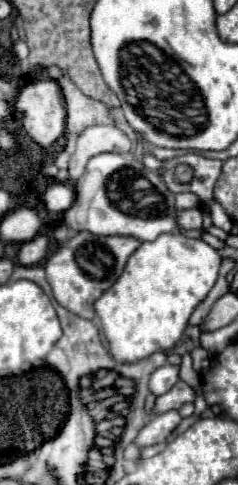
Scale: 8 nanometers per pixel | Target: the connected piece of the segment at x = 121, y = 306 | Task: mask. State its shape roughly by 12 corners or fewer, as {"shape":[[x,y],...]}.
{"shape":[[160,234],[94,302],[116,364],[170,350],[218,278],[202,238]]}

